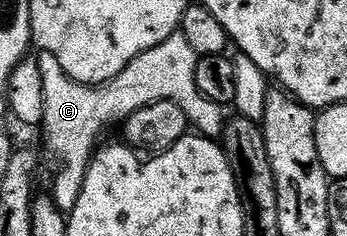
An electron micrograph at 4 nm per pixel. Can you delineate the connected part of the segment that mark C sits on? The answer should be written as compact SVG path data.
M178 30L170 33L161 44L147 48L138 54L114 78L102 84L83 84L66 74L58 66L58 58L49 52L36 56L38 69L42 76L42 98L44 99L44 118L42 129L48 135L60 165L52 180L50 195L62 213L69 213L82 194L82 182L86 178L88 164L98 147L96 139L107 124L122 122L143 104L153 104L159 100L172 100L182 106L182 114L194 125L197 133L216 138L223 133L226 119L225 105L215 104L198 90L194 82L194 66L197 54Z

